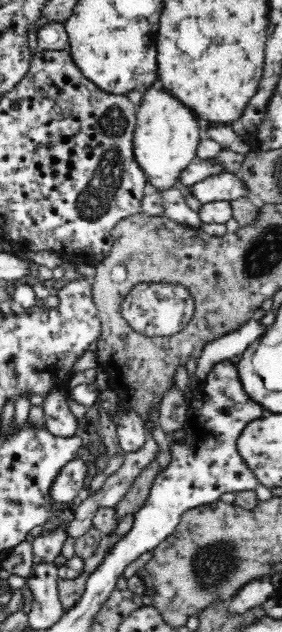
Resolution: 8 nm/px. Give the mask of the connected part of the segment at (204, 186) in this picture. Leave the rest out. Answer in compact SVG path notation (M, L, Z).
M226 172L217 177L205 177L205 179L180 189L187 199L197 199L199 203L207 204L215 201L235 201L239 197L248 195L237 174Z

